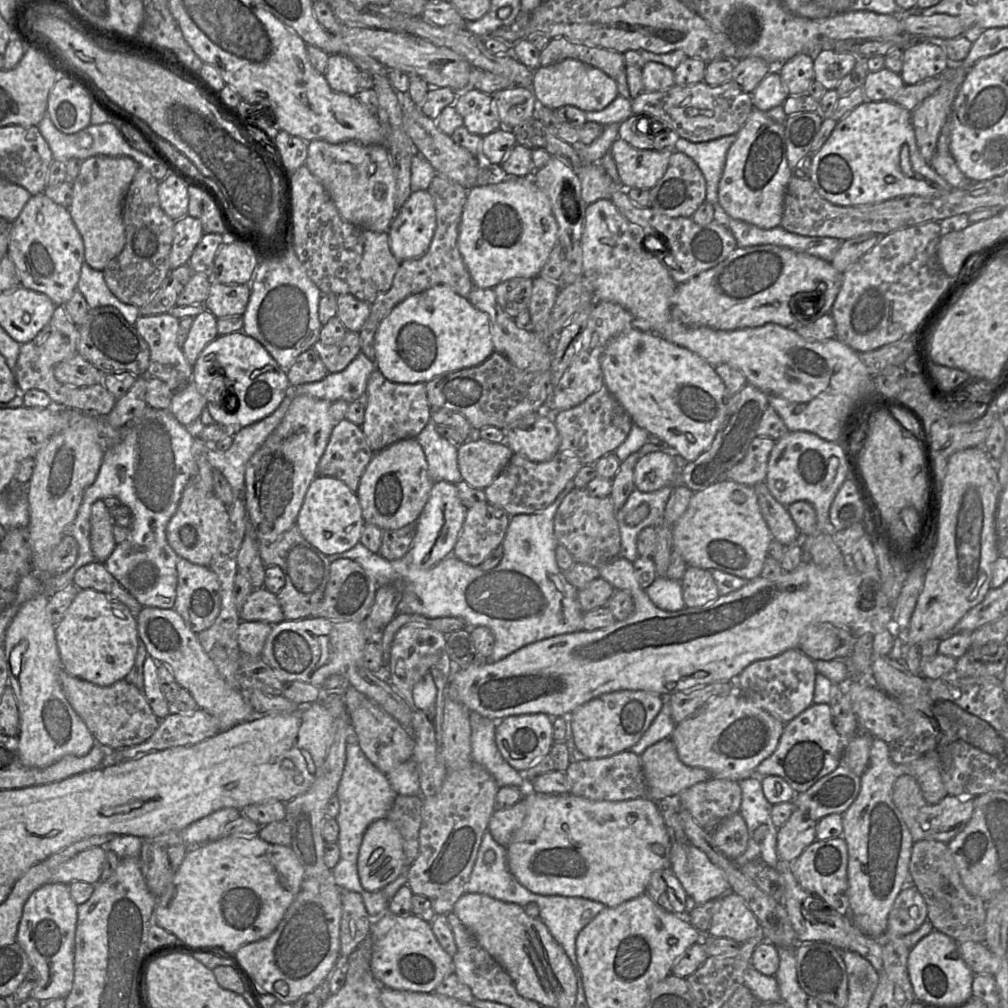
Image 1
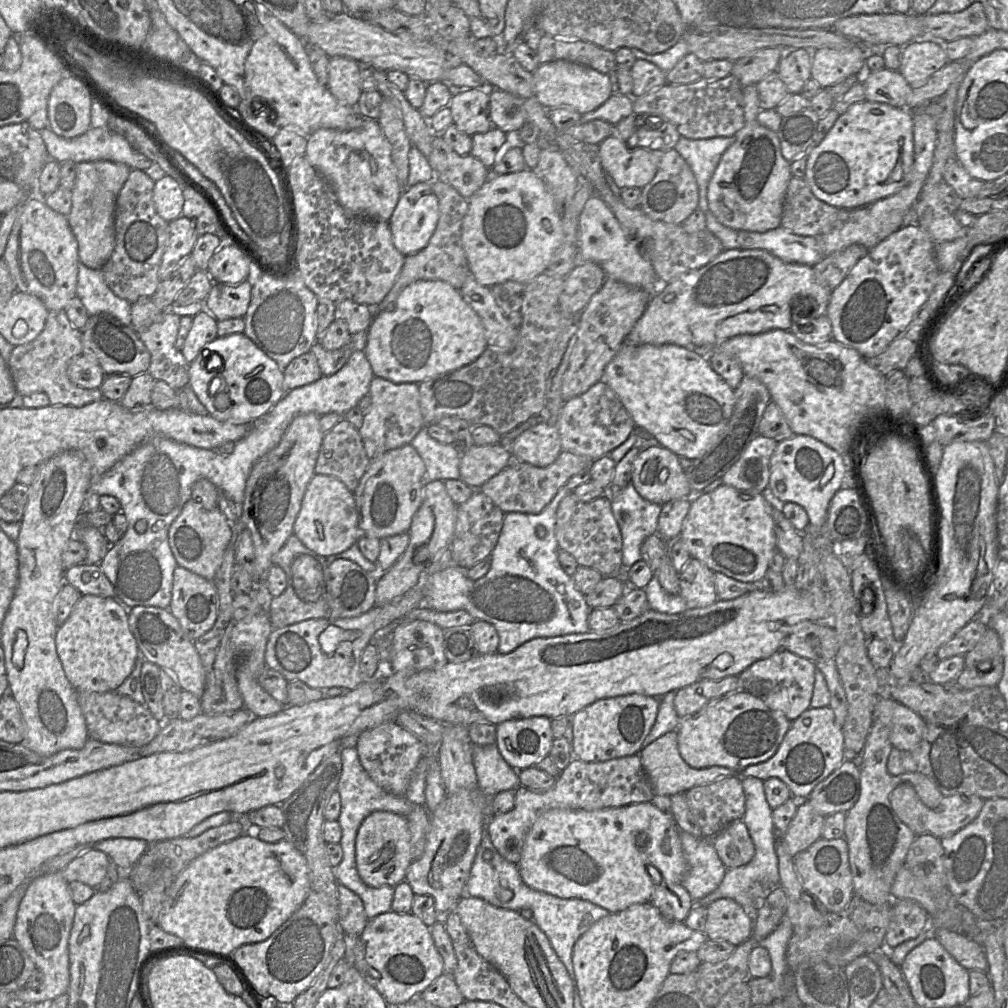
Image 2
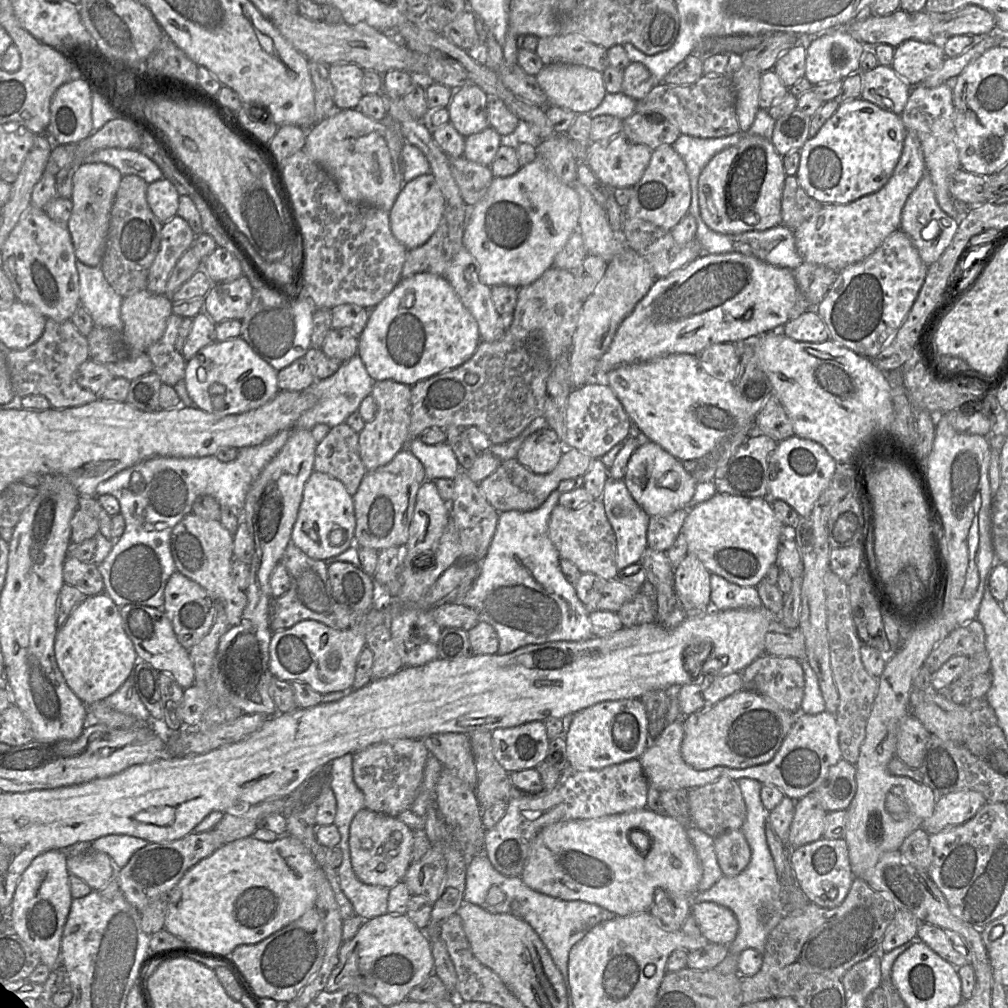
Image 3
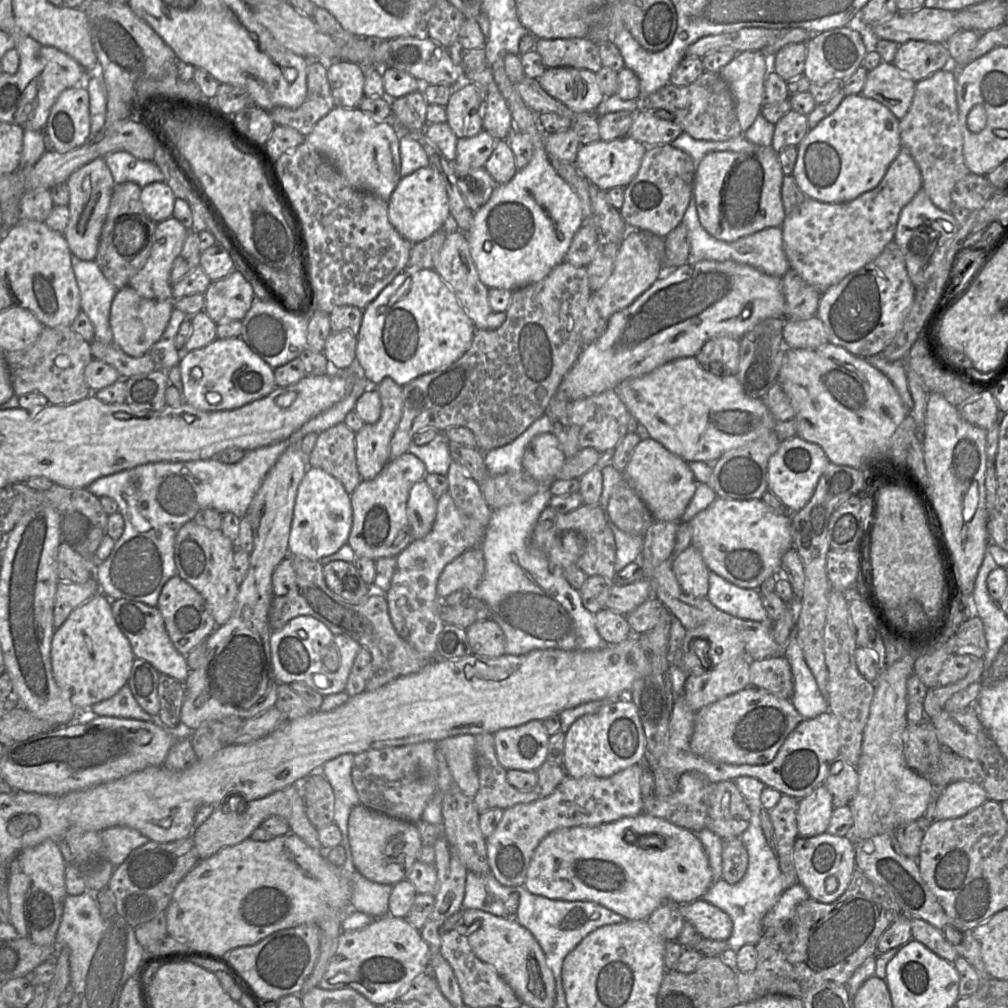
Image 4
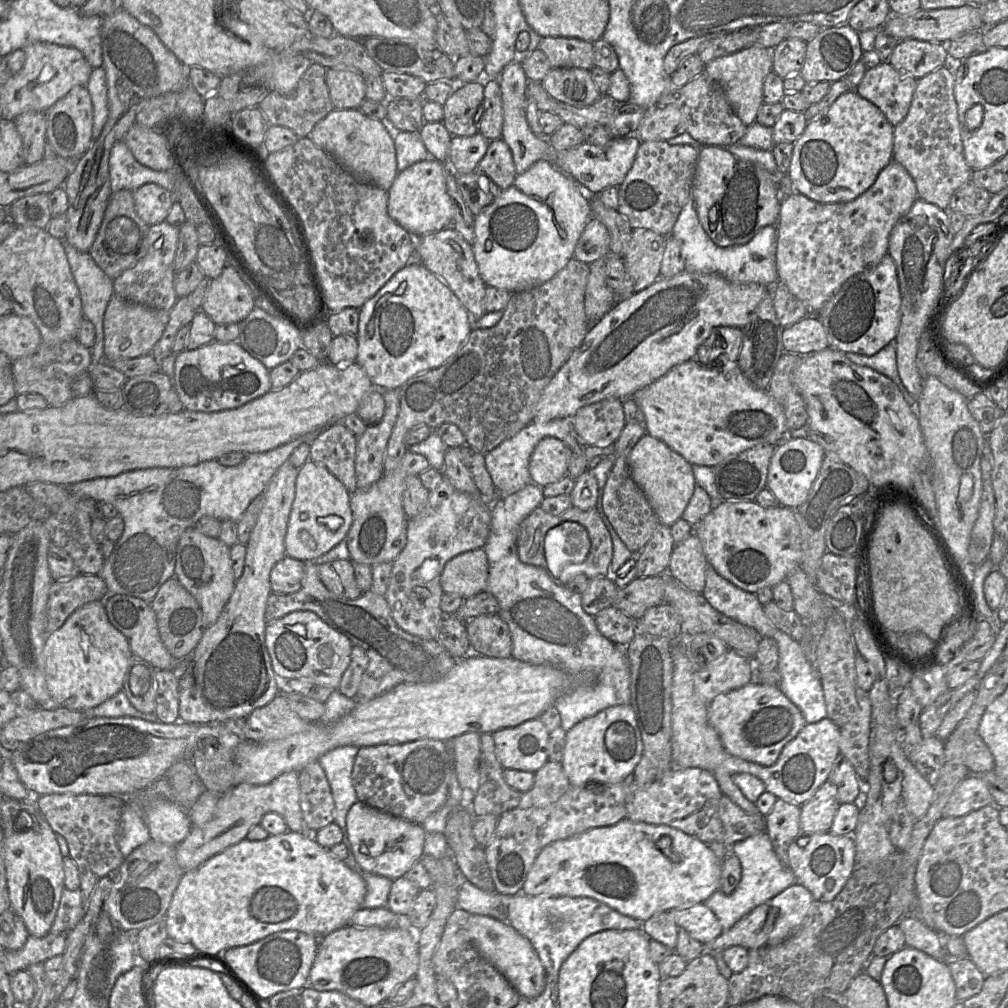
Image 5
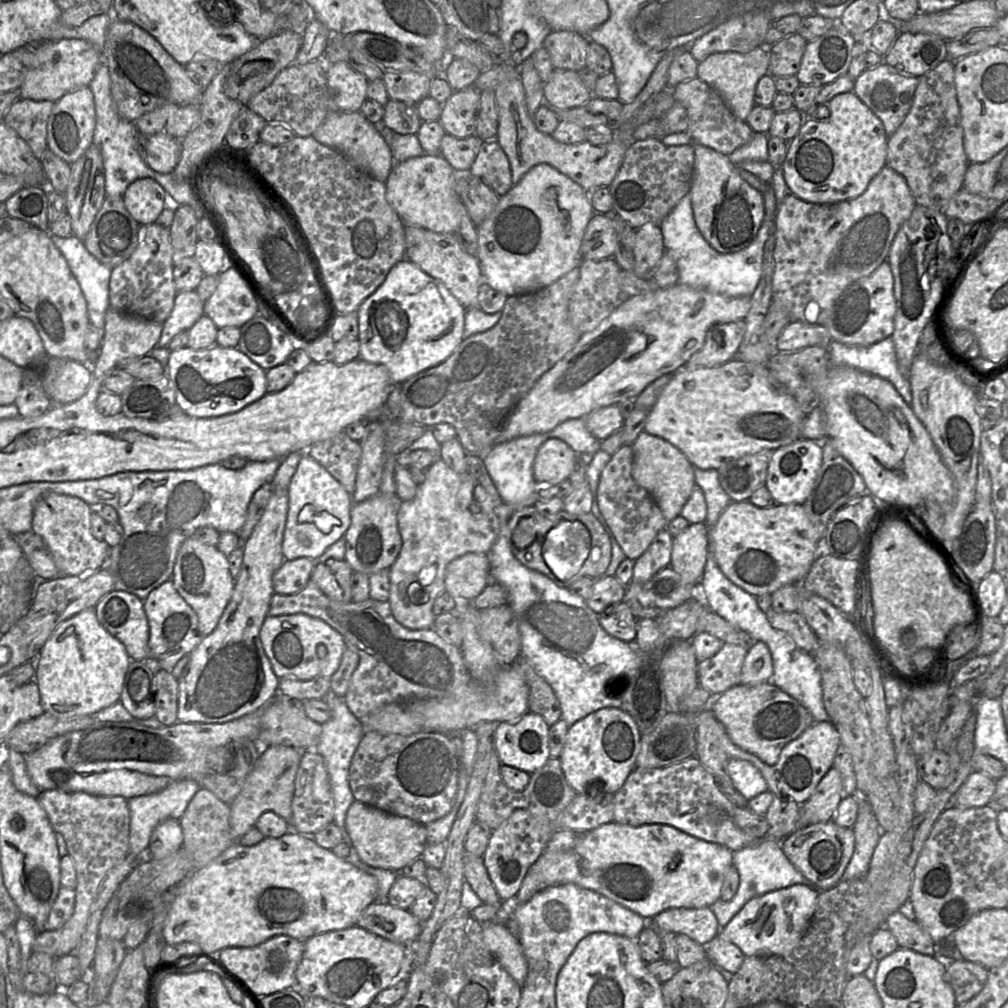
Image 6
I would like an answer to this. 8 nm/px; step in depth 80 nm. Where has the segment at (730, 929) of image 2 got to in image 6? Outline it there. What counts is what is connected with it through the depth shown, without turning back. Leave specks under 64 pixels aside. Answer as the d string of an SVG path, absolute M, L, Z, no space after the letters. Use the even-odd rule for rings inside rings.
M709 907L667 909L648 923L656 930L685 934L701 945L712 940L721 929Z

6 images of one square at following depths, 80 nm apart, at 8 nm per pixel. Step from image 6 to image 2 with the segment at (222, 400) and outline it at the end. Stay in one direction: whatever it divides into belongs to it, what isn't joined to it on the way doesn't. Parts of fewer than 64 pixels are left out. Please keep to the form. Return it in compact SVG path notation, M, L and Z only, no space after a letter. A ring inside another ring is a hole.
M235 333L217 337L201 349L197 357L189 365L188 385L198 400L205 406L208 414L216 420L252 424L270 412L285 395L283 371L274 360L268 357L244 333ZM210 356L216 360L214 369L211 371L206 368ZM258 366L263 366L263 370L248 377L248 374ZM215 377L221 378L223 385L227 385L230 405L224 411L215 408L213 398L210 395L210 383Z

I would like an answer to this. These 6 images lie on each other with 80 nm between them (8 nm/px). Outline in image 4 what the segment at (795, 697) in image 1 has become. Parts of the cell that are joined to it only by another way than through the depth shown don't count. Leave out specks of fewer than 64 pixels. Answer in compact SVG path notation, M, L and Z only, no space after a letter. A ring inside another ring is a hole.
M784 656L751 661L750 686L765 690L777 697L792 697L794 682L791 667Z

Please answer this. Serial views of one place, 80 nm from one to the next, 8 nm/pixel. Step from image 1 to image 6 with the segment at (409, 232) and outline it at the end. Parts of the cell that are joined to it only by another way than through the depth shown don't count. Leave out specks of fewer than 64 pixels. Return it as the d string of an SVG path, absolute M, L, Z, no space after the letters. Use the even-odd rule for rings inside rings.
M424 154L396 164L385 182L386 199L405 226L425 228L440 234L455 234L459 224L460 197L456 191L457 171L441 154Z

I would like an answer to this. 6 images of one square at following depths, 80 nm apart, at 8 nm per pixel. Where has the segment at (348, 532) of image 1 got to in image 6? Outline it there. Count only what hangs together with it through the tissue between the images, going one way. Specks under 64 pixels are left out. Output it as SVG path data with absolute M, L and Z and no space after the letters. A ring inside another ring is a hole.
M303 455L288 485L289 507L283 533L285 560L315 559L344 536L351 523L351 494L315 459Z

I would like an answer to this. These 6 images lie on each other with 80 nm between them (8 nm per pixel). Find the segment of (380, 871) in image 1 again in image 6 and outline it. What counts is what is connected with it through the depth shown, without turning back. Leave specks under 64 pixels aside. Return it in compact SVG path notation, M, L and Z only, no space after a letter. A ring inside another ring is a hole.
M355 800L348 808L345 827L361 861L375 868L400 872L421 854L427 844L425 825Z

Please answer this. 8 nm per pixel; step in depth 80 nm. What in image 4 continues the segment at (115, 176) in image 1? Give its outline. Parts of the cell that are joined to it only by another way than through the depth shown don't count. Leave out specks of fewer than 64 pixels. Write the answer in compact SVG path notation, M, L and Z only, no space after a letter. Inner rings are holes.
M98 157L75 170L66 183L69 189L70 216L63 235L71 254L84 261L93 261L115 186L111 171L104 158Z

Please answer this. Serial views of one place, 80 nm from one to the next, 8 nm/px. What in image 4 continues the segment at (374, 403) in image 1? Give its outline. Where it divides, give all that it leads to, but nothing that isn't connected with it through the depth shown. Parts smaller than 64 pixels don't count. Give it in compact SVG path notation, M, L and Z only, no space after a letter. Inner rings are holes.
M386 377L378 385L374 385L381 398L382 413L380 419L374 424L365 424L356 433L356 459L359 474L362 480L374 479L391 460L391 440L401 421L403 414L403 388L392 378Z

